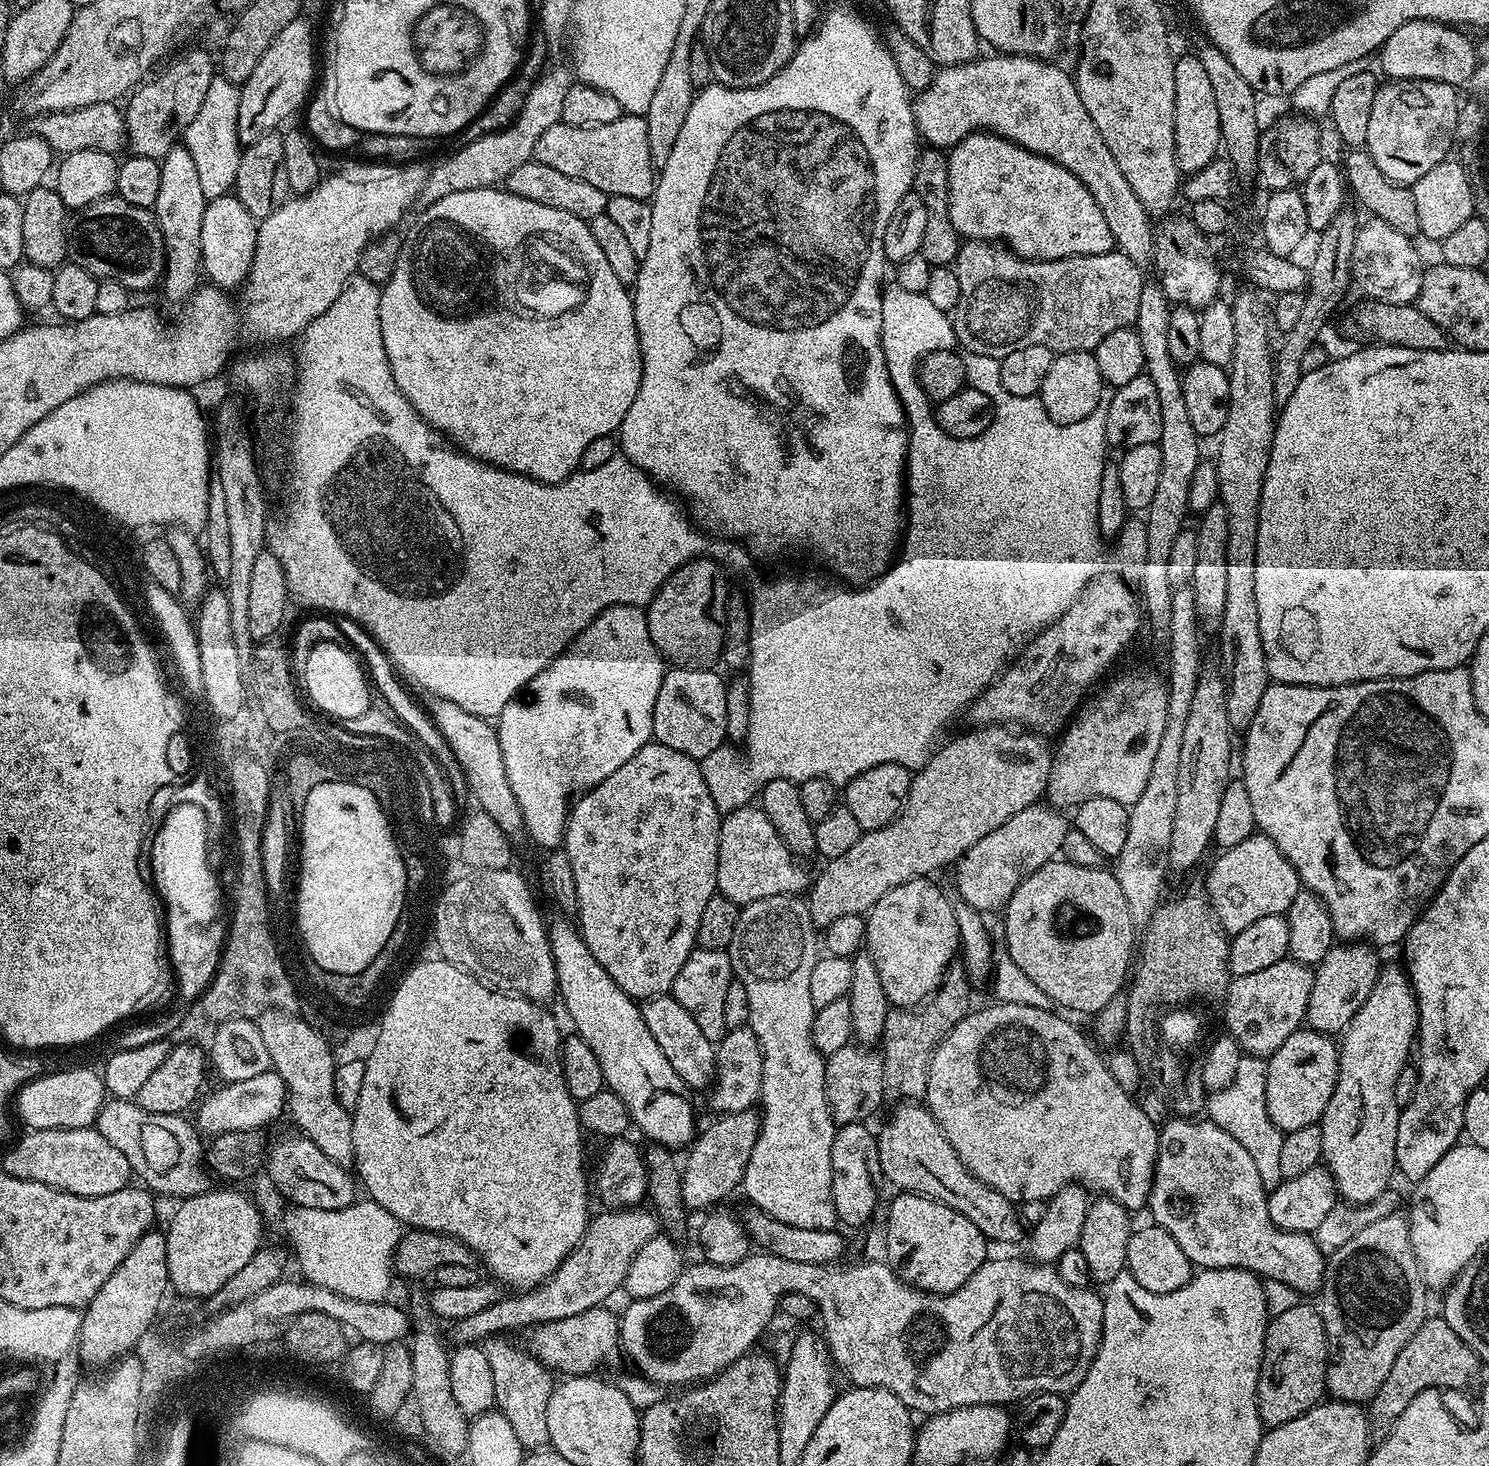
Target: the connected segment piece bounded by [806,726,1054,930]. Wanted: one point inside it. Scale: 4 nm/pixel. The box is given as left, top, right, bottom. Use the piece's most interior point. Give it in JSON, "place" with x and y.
{"place":[967,788]}

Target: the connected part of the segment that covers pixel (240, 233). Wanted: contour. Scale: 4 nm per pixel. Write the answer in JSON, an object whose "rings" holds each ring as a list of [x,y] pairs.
{"rings":[[[235,194],[219,196],[208,202],[202,214],[202,238],[200,239],[200,262],[202,272],[213,285],[225,290],[236,290],[248,278],[254,258],[258,221],[242,206]]]}

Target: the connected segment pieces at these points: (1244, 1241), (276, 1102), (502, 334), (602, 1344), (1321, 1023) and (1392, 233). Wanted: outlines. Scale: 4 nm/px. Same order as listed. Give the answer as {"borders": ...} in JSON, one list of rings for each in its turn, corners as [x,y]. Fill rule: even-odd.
{"borders":[[[[1172,1118],[1160,1128],[1158,1158],[1146,1205],[1147,1211],[1152,1211],[1151,1223],[1166,1230],[1166,1234],[1182,1246],[1182,1254],[1186,1254],[1197,1269],[1241,1268],[1244,1274],[1286,1282],[1286,1286],[1301,1294],[1319,1293],[1324,1284],[1326,1255],[1316,1244],[1315,1235],[1287,1232],[1270,1222],[1268,1201],[1262,1198],[1265,1192],[1262,1178],[1258,1178],[1258,1166],[1254,1166],[1254,1158],[1250,1158],[1238,1138],[1230,1138],[1230,1134],[1226,1134],[1226,1130],[1222,1130],[1222,1126],[1213,1120]]],[[[273,1070],[258,1074],[255,1078],[246,1078],[243,1082],[225,1083],[220,1087],[224,1088],[210,1093],[208,1097],[205,1095],[195,1109],[197,1112],[194,1123],[201,1133],[209,1137],[220,1136],[223,1132],[234,1130],[264,1130],[271,1120],[278,1119],[282,1114],[285,1115],[287,1086]]],[[[497,186],[482,190],[458,190],[458,194],[448,196],[448,216],[456,216],[456,220],[460,220],[460,224],[464,224],[464,228],[482,234],[482,238],[492,240],[492,244],[500,244],[500,248],[508,248],[508,244],[516,244],[516,240],[520,240],[520,232],[532,232],[532,228],[552,228],[552,232],[564,232],[564,236],[568,236],[568,240],[576,240],[576,248],[580,248],[580,252],[584,252],[584,260],[588,260],[588,268],[592,268],[592,296],[588,296],[588,304],[584,304],[584,308],[580,308],[580,312],[576,312],[576,316],[568,316],[568,320],[560,320],[560,324],[555,324],[553,320],[533,318],[531,315],[521,314],[516,310],[511,310],[512,312],[477,311],[475,314],[449,318],[441,315],[439,311],[433,310],[420,297],[420,292],[412,282],[412,263],[408,260],[402,260],[397,264],[394,274],[390,274],[388,281],[381,287],[380,301],[378,302],[382,346],[386,346],[386,358],[390,362],[394,382],[398,382],[398,390],[402,390],[402,394],[408,399],[410,406],[414,406],[416,413],[427,424],[431,424],[437,432],[447,437],[459,451],[473,456],[475,460],[493,464],[496,468],[505,468],[507,472],[516,472],[519,476],[529,476],[531,480],[537,480],[540,484],[562,482],[580,468],[582,450],[586,450],[586,446],[590,446],[590,442],[594,442],[594,438],[613,435],[619,429],[622,418],[626,418],[626,410],[630,410],[630,405],[634,403],[634,398],[638,394],[638,386],[642,382],[642,358],[640,357],[640,343],[638,342],[638,330],[632,305],[633,293],[630,291],[629,285],[618,282],[618,277],[614,275],[610,261],[606,259],[606,254],[602,254],[602,246],[598,246],[598,242],[594,242],[594,234],[590,234],[588,221],[574,218],[574,214],[566,214],[566,210],[558,210],[554,206],[542,206],[542,202],[530,202],[530,198],[522,198],[518,194],[505,191],[503,187]],[[462,214],[480,214],[480,224],[486,224],[486,226],[478,226],[478,224],[460,220],[458,216],[462,216]]],[[[608,1306],[590,1308],[570,1318],[537,1324],[527,1333],[526,1347],[553,1373],[565,1377],[586,1376],[597,1371],[599,1364],[612,1364],[621,1359],[620,1321]],[[529,1335],[529,1336],[528,1336]]],[[[1367,942],[1333,943],[1330,954],[1314,968],[1314,990],[1310,990],[1310,1002],[1306,1006],[1307,1027],[1330,1037],[1343,1033],[1378,982],[1382,959],[1376,952],[1379,951]]],[[[1368,218],[1357,227],[1353,238],[1351,283],[1361,288],[1369,300],[1387,304],[1410,304],[1420,297],[1426,264],[1420,261],[1413,237],[1398,234],[1394,226]]]]}

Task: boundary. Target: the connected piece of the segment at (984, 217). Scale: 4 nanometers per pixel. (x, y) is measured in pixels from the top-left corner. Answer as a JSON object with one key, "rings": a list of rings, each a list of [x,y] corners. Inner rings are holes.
{"rings":[[[983,130],[971,132],[969,136],[962,138],[962,142],[958,142],[950,149],[947,157],[950,170],[950,222],[954,222],[954,230],[958,230],[961,237],[970,240],[1003,242],[1013,252],[1025,256],[1027,260],[1061,260],[1067,256],[1097,256],[1113,251],[1114,241],[1110,234],[1110,226],[1106,226],[1106,218],[1102,214],[1098,202],[1094,202],[1094,194],[1090,194],[1090,190],[1086,190],[1086,186],[1082,186],[1082,182],[1078,182],[1078,178],[1074,178],[1074,174],[1070,174],[1070,170],[1058,166],[1058,162],[1034,154],[1006,138]]]}

